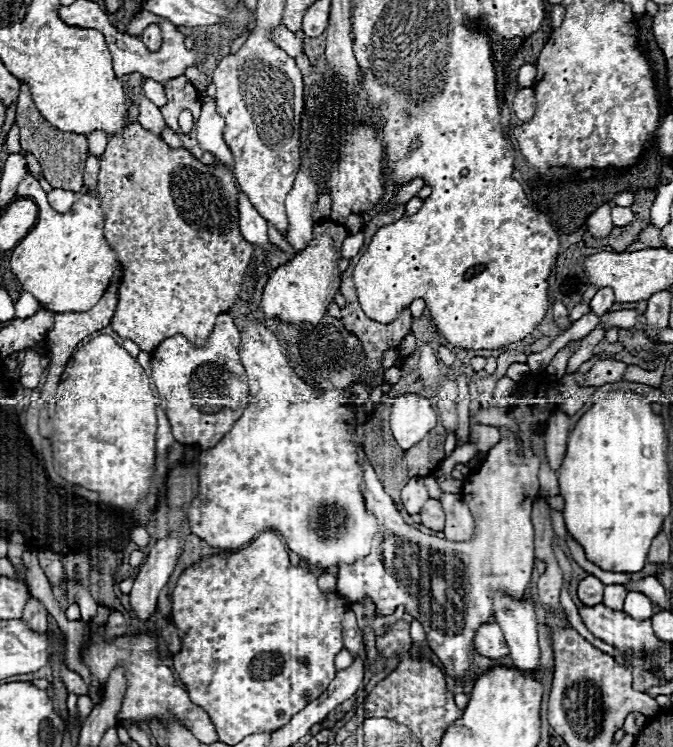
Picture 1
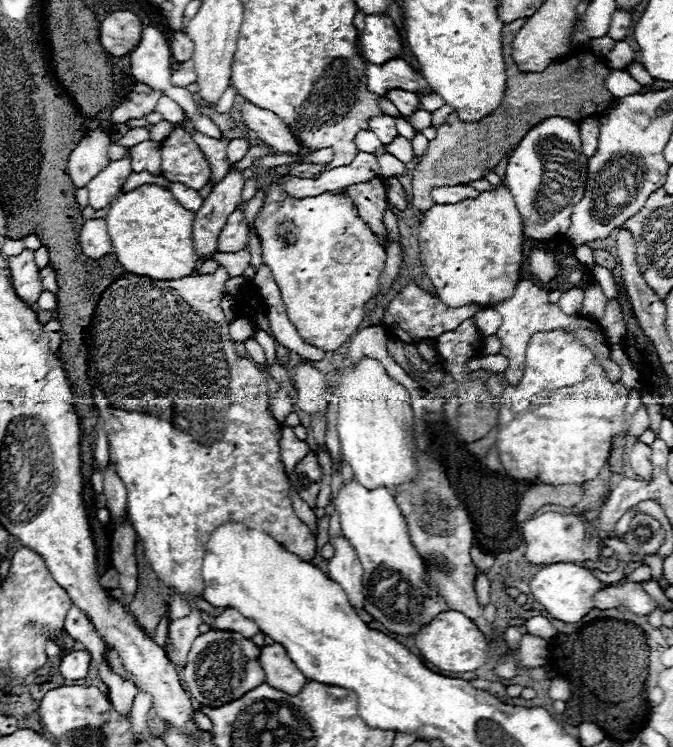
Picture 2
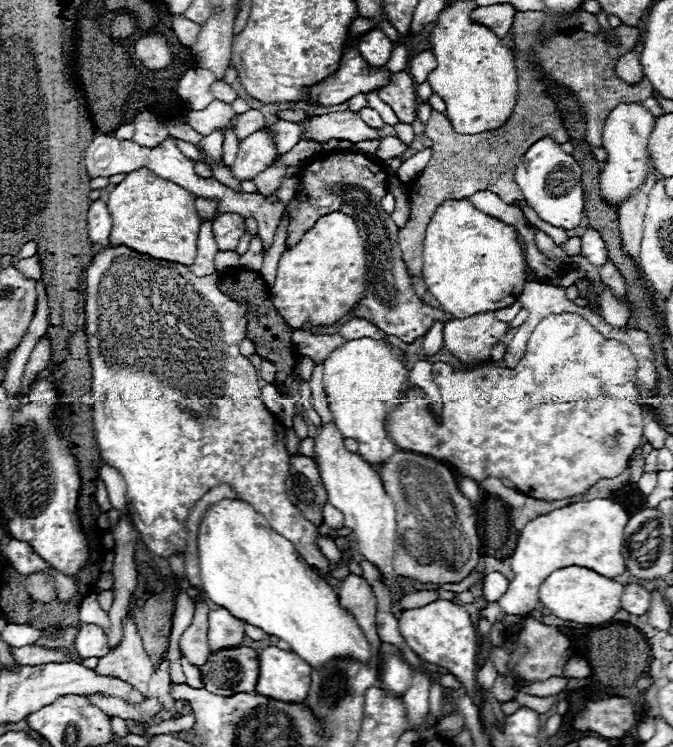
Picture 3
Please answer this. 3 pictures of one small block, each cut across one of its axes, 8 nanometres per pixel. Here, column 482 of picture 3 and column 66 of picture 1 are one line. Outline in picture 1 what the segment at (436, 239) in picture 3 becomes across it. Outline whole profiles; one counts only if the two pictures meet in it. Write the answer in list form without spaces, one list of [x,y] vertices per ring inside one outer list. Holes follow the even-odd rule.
[[[28,172],[18,184],[18,198],[30,198],[38,206],[34,228],[12,250],[10,266],[22,288],[52,312],[86,312],[96,306],[116,268],[116,254],[104,238],[104,216],[100,200],[84,194],[66,214],[50,208],[46,192]]]

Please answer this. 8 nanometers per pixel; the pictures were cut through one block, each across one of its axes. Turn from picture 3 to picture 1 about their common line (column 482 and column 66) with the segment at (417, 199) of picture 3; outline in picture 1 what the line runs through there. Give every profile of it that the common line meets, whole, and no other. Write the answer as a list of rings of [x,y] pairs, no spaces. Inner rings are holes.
[[[26,84],[20,86],[20,94],[18,94],[18,102],[16,102],[16,122],[20,124],[20,144],[22,144],[22,148],[36,156],[36,160],[42,166],[44,178],[54,188],[78,192],[82,188],[82,172],[84,172],[84,164],[86,164],[86,158],[88,158],[86,136],[72,134],[72,132],[60,132],[56,126],[48,124],[48,120],[44,120],[44,116],[38,112],[38,108],[32,100],[30,88]]]

